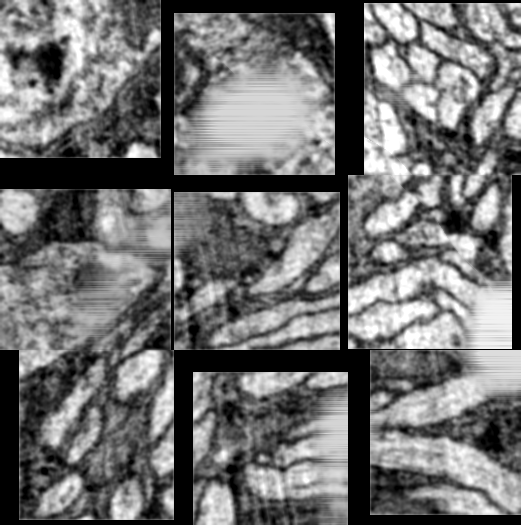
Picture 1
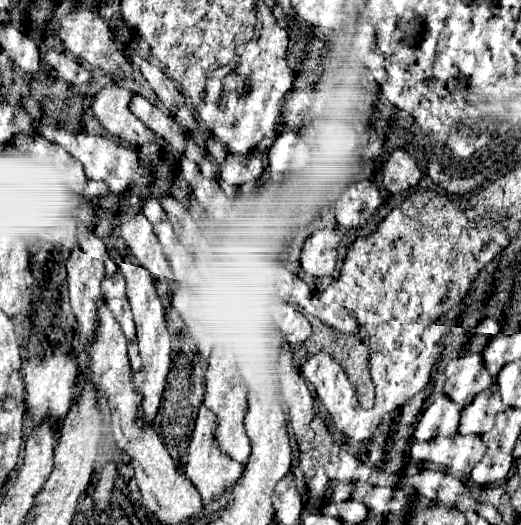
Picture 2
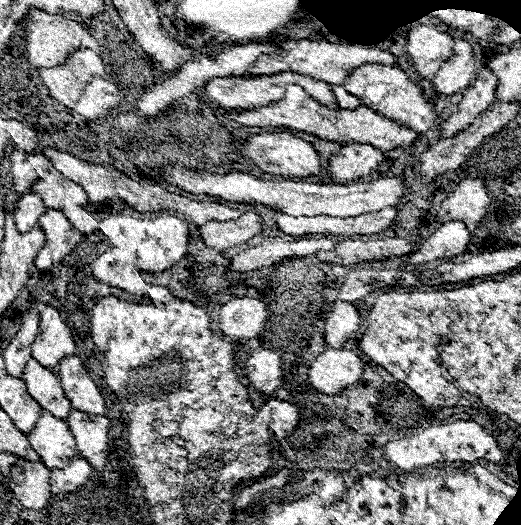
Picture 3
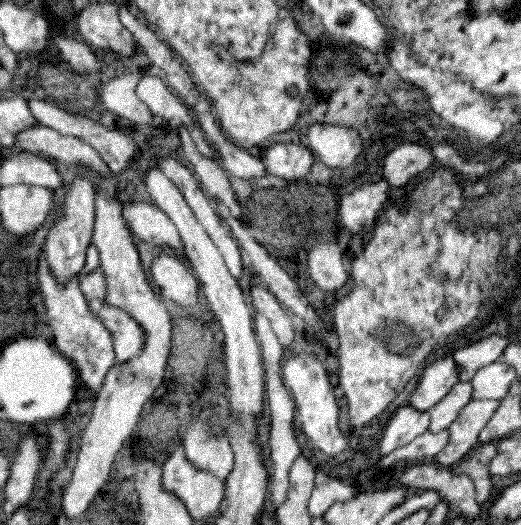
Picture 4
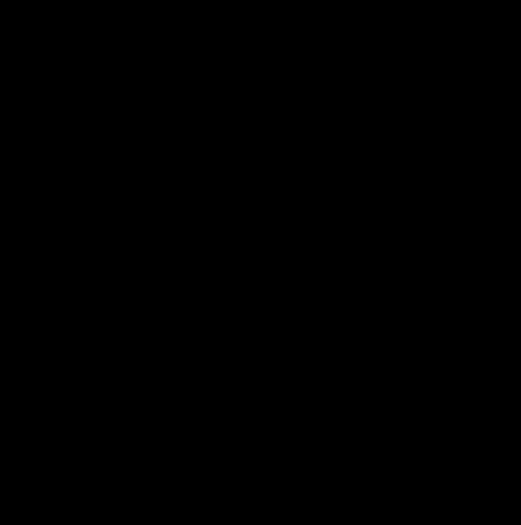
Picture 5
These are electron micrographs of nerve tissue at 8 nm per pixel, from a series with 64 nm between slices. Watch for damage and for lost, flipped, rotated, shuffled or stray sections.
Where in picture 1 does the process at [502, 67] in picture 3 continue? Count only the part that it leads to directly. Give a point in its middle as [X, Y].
[126, 505]

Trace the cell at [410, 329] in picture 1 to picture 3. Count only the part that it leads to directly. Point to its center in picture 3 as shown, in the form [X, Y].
[64, 85]

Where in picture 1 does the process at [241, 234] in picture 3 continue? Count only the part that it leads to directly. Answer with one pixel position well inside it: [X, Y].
[335, 269]

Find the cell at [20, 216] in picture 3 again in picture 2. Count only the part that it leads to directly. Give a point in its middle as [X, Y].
[355, 513]

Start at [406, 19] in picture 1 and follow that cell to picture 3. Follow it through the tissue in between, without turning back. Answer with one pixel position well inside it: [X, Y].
[51, 439]

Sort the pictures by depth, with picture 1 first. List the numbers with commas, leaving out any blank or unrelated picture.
1, 2, 4, 3

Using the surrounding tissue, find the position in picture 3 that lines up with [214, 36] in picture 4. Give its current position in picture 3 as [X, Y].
[471, 325]

